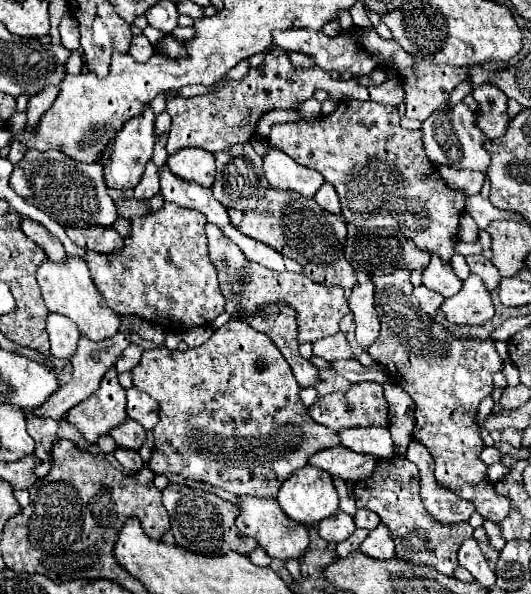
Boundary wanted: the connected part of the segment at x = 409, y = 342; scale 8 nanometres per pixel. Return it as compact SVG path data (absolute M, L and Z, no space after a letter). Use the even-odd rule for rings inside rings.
M406 269L374 277L374 285L381 329L380 337L368 347L368 353L386 367L392 383L400 385L414 399L414 439L432 453L436 481L452 489L458 497L474 501L476 511L484 519L502 521L508 515L510 501L496 493L496 483L486 475L488 467L480 461L484 441L480 441L480 425L474 417L482 399L490 397L494 391L494 373L502 369L494 339L458 339L446 327L430 319L412 295L410 273Z

